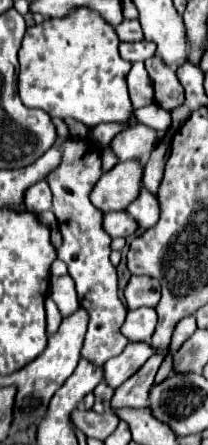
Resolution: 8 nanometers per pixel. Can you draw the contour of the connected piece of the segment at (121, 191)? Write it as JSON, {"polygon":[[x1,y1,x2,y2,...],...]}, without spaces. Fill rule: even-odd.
{"polygon":[[138,159,116,163,110,171,102,173,90,193,90,201,102,213,124,211,140,193,142,163]]}

